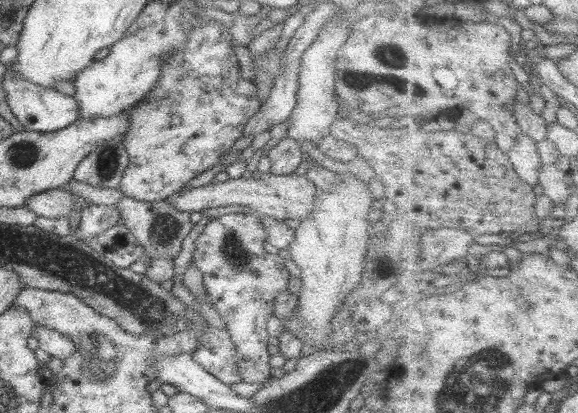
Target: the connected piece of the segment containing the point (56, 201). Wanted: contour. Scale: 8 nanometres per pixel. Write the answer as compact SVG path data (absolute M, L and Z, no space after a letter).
M56 188L30 196L23 206L36 216L43 216L44 218L64 217L67 219L71 209L74 208L73 204L69 192Z

